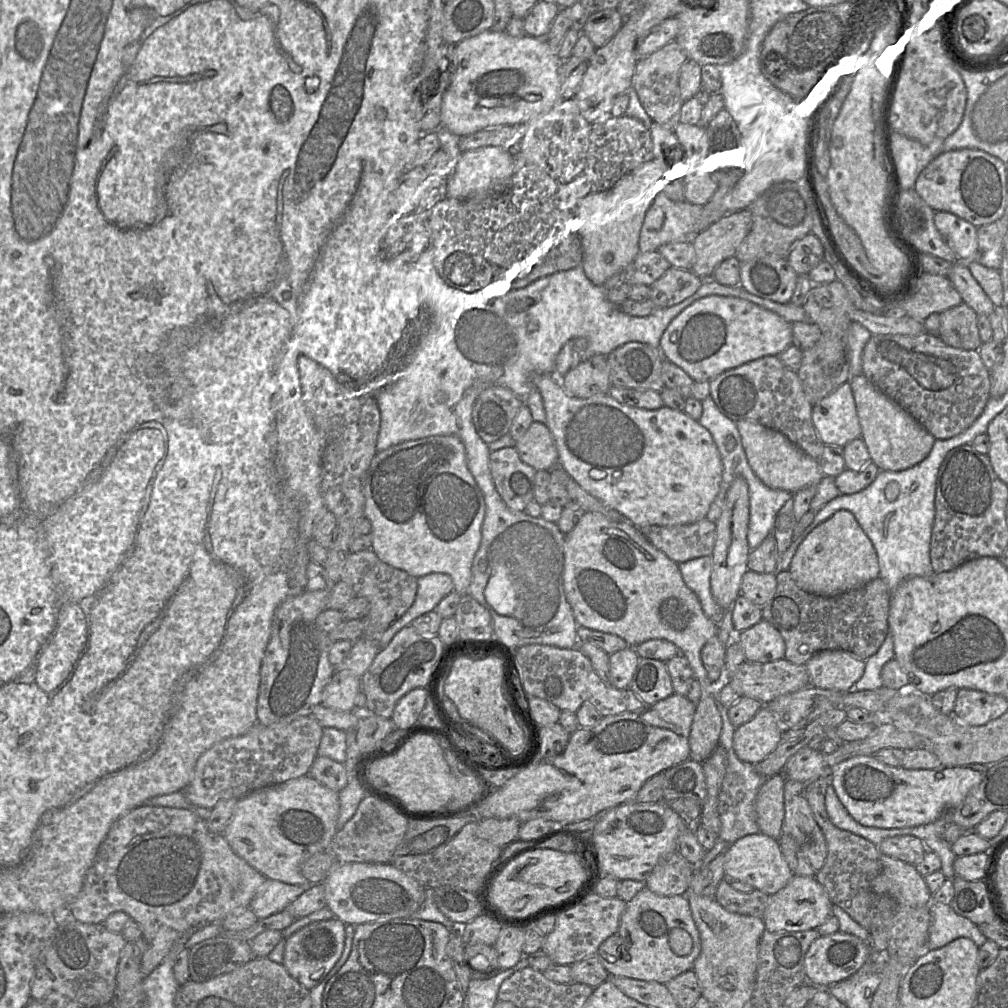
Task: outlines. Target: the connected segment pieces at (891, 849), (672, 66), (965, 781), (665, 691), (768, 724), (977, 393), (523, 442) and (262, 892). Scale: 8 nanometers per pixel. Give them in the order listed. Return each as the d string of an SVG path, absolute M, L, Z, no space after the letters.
M913 835L886 838L878 849L883 855L913 865L920 863L928 850L922 840Z
M668 47L640 59L632 77L632 87L648 116L653 122L673 131L680 122L680 112L685 102L680 95L679 76L682 66L688 61L687 56L679 47Z
M855 756L839 763L830 778L830 784L848 813L861 825L885 829L915 827L929 824L960 805L969 792L983 779L983 774L968 767L937 769L906 769L892 767L876 757Z
M640 658L629 689L647 706L674 694L666 662Z
M763 705L756 715L737 727L733 735L733 750L739 760L756 765L767 758L782 741L783 728L767 706Z
M900 334L872 335L862 353L862 374L880 391L907 410L935 439L949 439L968 427L983 412L990 396L990 370L977 350L947 345L937 334L916 336Z
M533 421L525 434L515 442L520 459L536 471L550 471L558 465L558 451L550 430Z
M266 879L257 890L249 907L258 919L263 919L283 911L305 891L304 886Z

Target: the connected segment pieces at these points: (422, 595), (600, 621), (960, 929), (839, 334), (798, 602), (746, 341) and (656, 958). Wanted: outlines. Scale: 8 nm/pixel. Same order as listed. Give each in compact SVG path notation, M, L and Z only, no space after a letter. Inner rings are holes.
M429 573L417 578L417 592L409 609L395 620L378 640L380 650L386 647L395 634L421 615L435 610L438 603L454 591L451 577L445 573Z
M585 512L579 519L574 528L565 534L564 542L564 570L563 570L563 585L566 599L570 604L574 618L578 626L583 626L591 630L597 630L604 633L617 635L625 640L629 647L637 647L639 644L652 640L662 639L675 644L680 654L685 656L689 661L695 679L701 686L701 697L696 707L696 712L693 717L693 722L689 734L689 748L691 760L699 763L705 762L719 745L719 738L722 731L722 718L720 714L720 705L717 702L717 687L720 684L712 683L709 678L705 666L701 660L701 651L704 645L717 635L718 625L710 620L701 607L700 601L696 594L685 584L678 564L667 557L662 551L654 547L650 541L641 533L640 529L634 526L629 521L616 522L608 519L598 512Z
M932 901L929 904L931 923L925 950L939 949L957 938L969 938L978 947L987 940L979 927L972 921L958 915L950 905Z
M837 279L827 284L813 285L802 306L809 322L818 325L821 337L810 349L802 353L802 362L797 370L808 401L814 406L843 383L850 381L848 329L851 324L849 311L856 308L844 285Z
M778 569L775 575L776 592L762 607L762 618L771 623L782 635L786 645L785 660L796 665L805 665L813 655L820 651L843 650L866 661L879 650L888 633L890 604L890 590L882 578L877 577L858 589L834 597L824 597L800 589L789 570Z
M709 295L679 313L664 331L659 349L665 359L683 369L695 382L711 381L730 369L764 356L779 356L793 341L792 324L748 300Z
M645 886L626 903L617 932L601 943L597 957L610 976L666 984L678 975L693 970L700 952L700 935L686 896L659 896ZM675 928L684 929L692 938L692 950L686 956L676 955L669 946L669 935Z

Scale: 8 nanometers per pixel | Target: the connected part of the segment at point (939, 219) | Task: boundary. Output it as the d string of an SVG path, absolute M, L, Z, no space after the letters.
M936 211L934 223L959 260L971 261L978 247L977 227L947 211Z

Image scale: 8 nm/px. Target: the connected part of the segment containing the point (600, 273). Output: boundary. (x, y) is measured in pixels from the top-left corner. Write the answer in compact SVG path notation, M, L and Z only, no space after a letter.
M648 161L622 176L612 188L589 193L578 202L583 266L594 284L604 285L607 279L624 273L628 262L637 254L647 210L662 179L662 172L655 161Z

